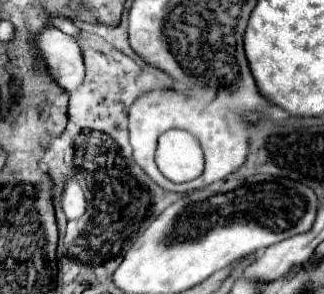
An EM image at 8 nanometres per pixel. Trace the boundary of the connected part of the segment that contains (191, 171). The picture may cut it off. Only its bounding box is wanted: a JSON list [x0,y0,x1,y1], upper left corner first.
[155,130,203,182]

